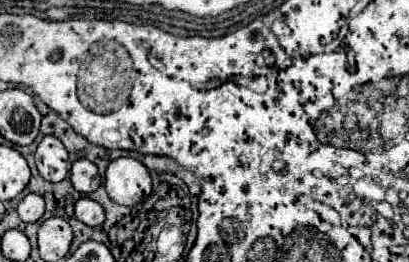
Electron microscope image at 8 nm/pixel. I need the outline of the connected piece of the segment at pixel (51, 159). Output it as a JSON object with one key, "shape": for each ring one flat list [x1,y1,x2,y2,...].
{"shape":[[45,136,37,144,35,164,45,180,61,182,63,178,67,178,67,174,69,174,67,160,69,160,69,154,67,154,63,142,59,142,59,138]]}

